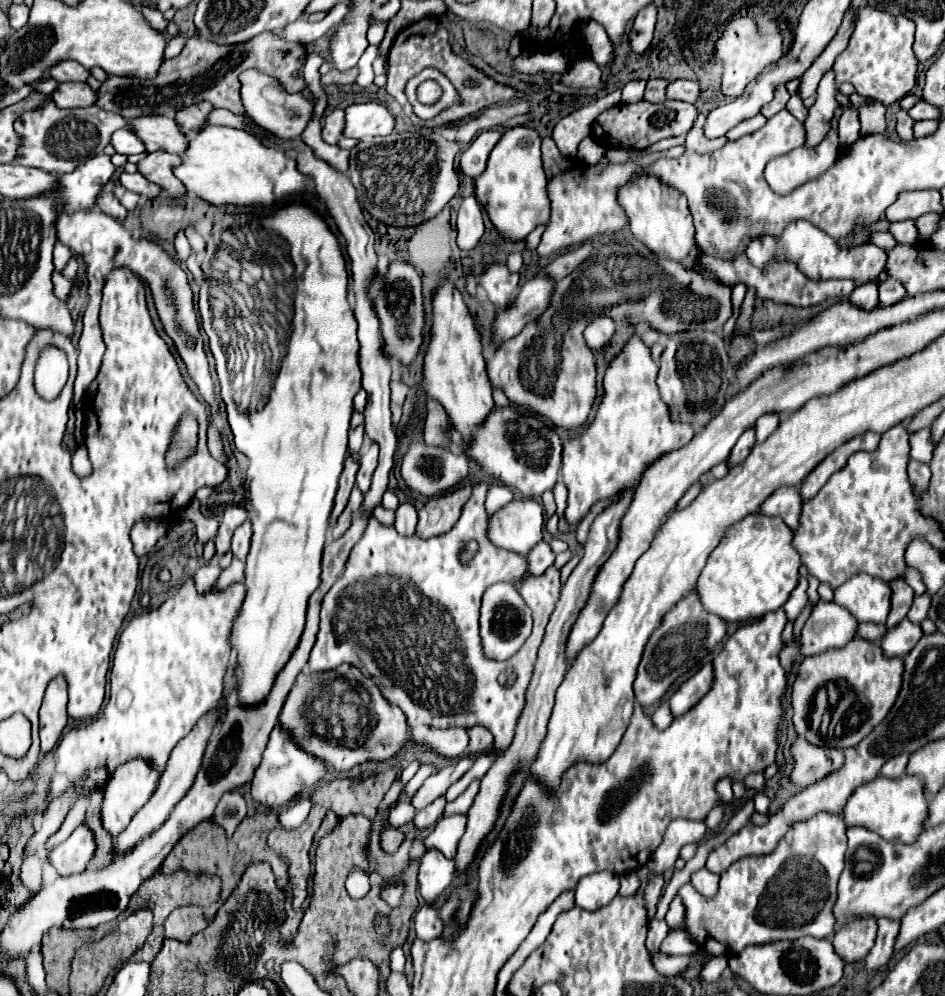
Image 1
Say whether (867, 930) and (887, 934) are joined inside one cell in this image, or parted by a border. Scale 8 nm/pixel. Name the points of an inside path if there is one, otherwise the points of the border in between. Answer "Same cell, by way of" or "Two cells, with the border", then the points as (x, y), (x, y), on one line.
Two cells, with the border (864, 960), (869, 955), (871, 948), (873, 948), (874, 946), (875, 938), (877, 937), (878, 919)

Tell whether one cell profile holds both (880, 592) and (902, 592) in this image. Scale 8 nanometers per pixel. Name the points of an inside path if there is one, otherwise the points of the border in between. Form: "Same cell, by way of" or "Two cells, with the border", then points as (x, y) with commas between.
Two cells, with the border (886, 624), (891, 609), (892, 596), (892, 590), (889, 586), (889, 583)

